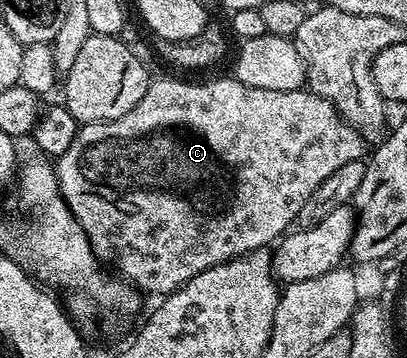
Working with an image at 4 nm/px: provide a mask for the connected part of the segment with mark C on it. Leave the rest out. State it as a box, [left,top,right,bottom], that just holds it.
[54,78,365,298]

